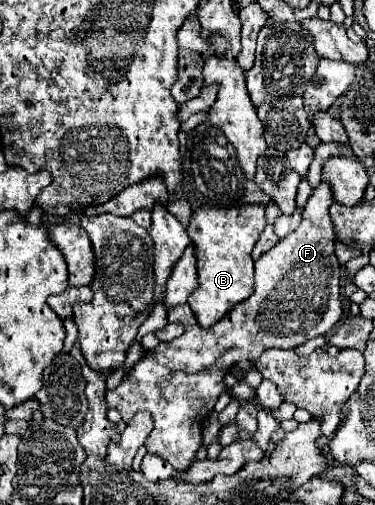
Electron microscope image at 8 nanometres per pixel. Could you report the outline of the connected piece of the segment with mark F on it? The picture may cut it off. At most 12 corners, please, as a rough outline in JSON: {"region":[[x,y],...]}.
{"region":[[321,183],[299,227],[255,261],[255,291],[213,327],[159,343],[107,393],[177,471],[239,345],[295,349],[341,319]]}

